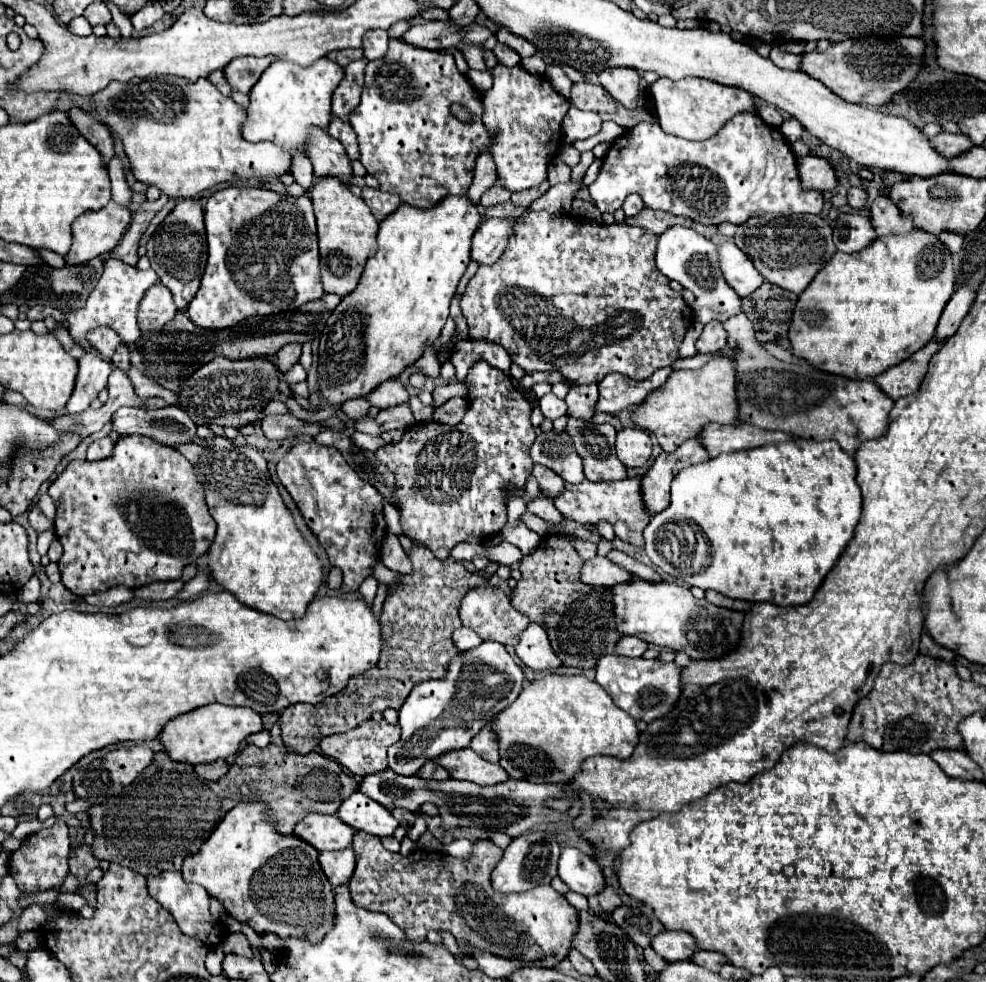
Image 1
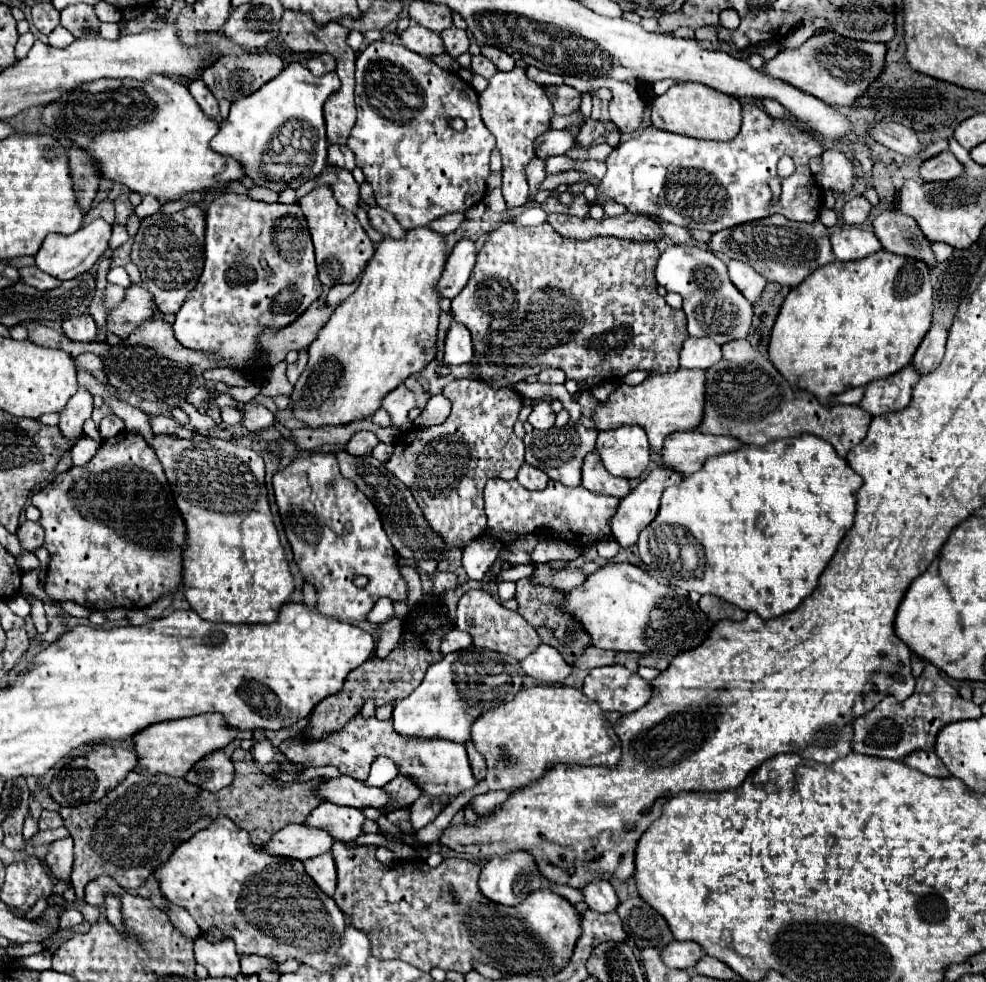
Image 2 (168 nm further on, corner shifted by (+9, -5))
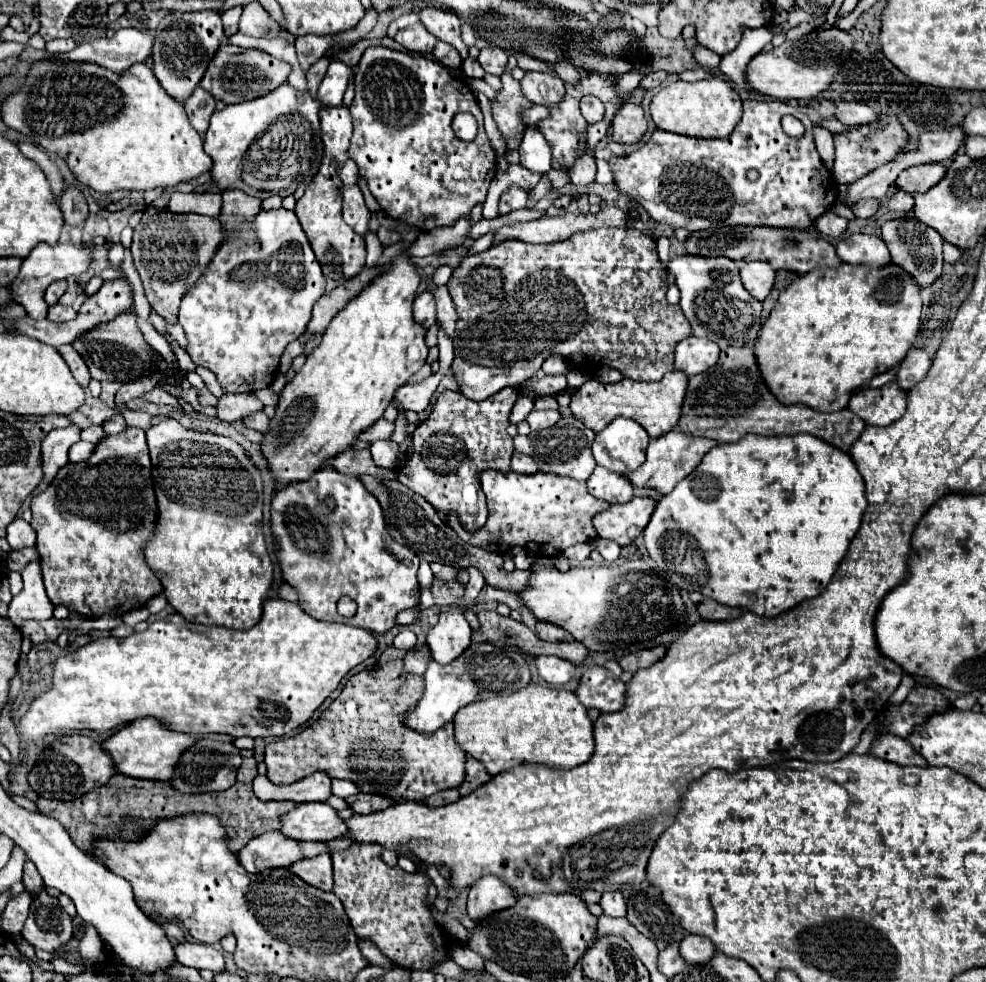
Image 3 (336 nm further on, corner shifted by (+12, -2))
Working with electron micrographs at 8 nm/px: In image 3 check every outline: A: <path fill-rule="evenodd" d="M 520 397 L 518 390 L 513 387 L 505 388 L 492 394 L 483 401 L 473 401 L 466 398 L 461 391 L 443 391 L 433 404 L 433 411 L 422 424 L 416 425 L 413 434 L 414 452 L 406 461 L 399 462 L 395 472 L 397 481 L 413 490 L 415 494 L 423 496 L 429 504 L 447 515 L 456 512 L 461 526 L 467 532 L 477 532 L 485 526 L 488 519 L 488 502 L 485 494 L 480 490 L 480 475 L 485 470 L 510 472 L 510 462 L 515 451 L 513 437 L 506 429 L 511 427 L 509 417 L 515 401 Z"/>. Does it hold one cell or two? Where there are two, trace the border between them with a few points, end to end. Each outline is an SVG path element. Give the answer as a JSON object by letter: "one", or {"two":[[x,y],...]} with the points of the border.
{"A":"one"}

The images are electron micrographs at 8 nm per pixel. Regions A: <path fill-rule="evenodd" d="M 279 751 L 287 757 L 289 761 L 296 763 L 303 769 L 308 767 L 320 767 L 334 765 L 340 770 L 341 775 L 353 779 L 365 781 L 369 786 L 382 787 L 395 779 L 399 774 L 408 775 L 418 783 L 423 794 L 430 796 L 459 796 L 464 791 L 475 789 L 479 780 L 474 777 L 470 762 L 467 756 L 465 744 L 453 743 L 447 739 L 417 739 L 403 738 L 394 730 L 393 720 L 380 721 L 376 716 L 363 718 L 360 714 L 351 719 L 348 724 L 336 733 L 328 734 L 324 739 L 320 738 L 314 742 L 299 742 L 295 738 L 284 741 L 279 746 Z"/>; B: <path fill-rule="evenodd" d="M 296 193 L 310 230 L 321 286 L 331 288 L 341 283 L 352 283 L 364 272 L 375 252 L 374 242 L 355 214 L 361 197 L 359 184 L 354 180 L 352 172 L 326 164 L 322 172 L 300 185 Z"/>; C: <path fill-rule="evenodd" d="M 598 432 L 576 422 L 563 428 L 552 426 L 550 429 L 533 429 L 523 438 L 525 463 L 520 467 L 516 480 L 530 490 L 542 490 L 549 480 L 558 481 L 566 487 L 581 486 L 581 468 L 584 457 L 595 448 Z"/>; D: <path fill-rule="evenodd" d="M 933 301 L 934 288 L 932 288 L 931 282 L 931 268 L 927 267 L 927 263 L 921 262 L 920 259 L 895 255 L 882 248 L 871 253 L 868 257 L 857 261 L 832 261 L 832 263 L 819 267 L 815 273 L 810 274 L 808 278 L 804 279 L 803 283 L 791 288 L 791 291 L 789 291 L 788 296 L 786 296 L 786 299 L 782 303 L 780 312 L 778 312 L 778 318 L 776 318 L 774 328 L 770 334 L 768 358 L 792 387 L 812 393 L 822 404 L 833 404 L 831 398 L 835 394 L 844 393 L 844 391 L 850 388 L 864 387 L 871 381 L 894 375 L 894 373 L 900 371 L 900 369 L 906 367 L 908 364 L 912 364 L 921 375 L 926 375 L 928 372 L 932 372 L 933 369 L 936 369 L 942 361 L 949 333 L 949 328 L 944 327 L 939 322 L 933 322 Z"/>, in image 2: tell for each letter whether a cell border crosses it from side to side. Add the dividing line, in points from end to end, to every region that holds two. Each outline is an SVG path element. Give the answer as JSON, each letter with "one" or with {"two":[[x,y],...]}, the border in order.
{"A":{"two":[[399,773],[396,764],[386,755],[380,754],[371,763],[365,780]]},"B":{"two":[[298,199],[316,186],[324,185],[331,190],[333,197],[342,206],[354,213]]},"C":{"two":[[525,462],[539,468],[549,479]]},"D":{"two":[[932,321],[921,339],[911,359],[911,363]]}}

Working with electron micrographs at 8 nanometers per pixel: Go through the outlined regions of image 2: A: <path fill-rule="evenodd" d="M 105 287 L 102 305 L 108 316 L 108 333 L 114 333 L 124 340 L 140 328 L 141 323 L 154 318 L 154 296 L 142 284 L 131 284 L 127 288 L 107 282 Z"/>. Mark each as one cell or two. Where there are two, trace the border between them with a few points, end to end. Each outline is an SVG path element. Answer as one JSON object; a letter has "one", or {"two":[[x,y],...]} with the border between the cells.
{"A":{"two":[[127,288],[124,297],[108,316]]}}

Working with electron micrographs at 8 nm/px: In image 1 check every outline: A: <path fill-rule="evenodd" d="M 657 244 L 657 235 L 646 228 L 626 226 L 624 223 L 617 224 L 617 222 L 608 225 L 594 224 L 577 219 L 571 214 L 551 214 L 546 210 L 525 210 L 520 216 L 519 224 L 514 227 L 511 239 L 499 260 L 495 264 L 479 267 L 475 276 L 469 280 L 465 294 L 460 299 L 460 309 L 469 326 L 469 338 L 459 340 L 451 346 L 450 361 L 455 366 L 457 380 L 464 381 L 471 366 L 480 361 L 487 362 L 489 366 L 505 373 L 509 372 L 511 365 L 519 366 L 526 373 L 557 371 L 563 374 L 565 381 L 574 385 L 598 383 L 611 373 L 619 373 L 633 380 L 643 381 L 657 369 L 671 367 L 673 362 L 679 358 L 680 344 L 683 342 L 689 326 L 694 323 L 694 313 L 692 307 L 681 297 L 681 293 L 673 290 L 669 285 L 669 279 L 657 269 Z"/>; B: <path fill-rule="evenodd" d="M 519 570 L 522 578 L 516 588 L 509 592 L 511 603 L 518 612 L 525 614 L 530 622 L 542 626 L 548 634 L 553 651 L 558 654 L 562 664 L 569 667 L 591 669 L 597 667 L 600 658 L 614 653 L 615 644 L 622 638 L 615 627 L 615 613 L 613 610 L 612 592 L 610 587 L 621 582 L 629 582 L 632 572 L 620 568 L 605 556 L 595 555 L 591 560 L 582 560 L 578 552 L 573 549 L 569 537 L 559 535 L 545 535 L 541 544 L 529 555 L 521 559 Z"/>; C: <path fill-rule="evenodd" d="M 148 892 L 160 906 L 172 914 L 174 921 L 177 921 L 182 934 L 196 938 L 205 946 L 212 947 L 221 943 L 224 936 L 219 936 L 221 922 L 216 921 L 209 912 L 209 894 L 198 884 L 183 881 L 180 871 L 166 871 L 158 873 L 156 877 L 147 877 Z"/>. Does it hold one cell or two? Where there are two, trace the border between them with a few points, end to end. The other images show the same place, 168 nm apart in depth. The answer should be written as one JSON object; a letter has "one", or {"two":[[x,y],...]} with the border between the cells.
{"A":{"two":[[469,337],[498,343],[508,353],[512,364]]},"B":{"two":[[584,561],[580,566],[577,576],[586,584],[602,585],[609,588]]},"C":"one"}

